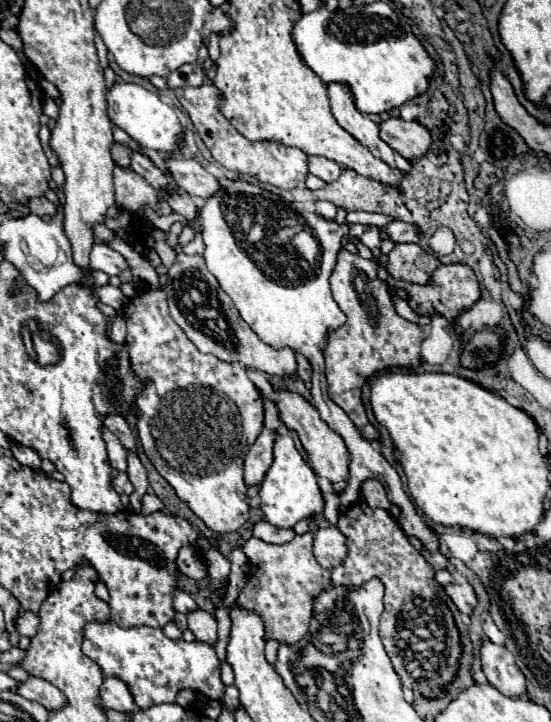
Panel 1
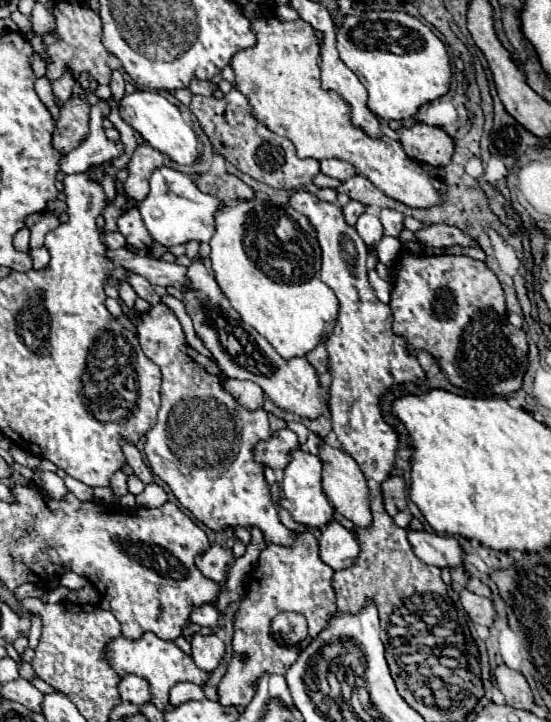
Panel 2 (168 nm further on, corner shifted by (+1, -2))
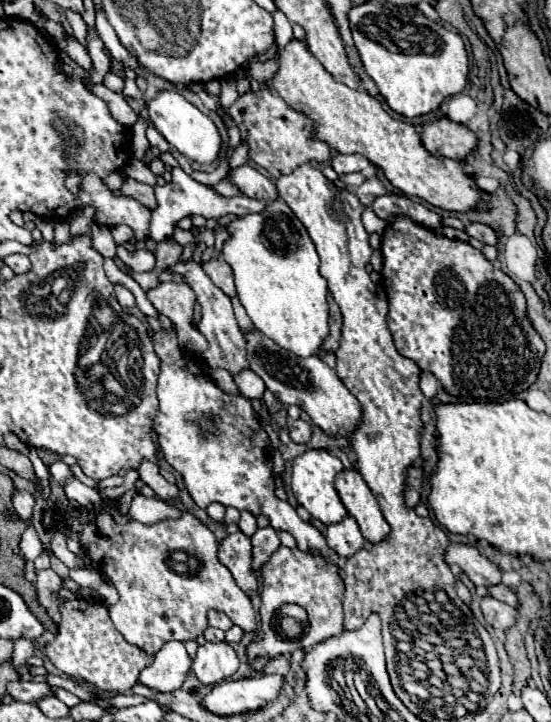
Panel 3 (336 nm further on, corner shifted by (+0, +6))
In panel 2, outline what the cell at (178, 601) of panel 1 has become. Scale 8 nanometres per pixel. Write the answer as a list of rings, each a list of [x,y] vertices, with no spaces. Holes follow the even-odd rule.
[[[200,605],[190,611],[190,621],[202,627],[214,627],[218,623],[218,611],[212,605]]]

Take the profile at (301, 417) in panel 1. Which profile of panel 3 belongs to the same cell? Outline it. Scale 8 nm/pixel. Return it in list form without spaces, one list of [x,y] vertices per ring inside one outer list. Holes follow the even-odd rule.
[[[345,469],[335,479],[335,487],[337,487],[337,493],[339,493],[345,509],[349,511],[349,515],[357,519],[363,537],[367,541],[371,541],[373,545],[385,541],[385,537],[391,533],[391,527],[385,521],[373,493],[371,493],[369,485],[363,481],[363,477],[357,471]]]

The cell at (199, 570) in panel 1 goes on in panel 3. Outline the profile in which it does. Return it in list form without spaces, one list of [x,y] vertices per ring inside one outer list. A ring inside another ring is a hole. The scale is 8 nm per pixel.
[[[235,531],[219,543],[219,561],[233,573],[233,579],[247,595],[257,593],[257,575],[251,565],[253,545],[243,531]]]

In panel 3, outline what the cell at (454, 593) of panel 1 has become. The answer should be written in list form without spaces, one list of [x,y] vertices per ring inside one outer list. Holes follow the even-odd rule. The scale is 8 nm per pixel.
[[[483,597],[481,599],[481,609],[483,609],[483,615],[485,615],[485,621],[495,627],[495,629],[511,629],[515,625],[515,619],[517,619],[517,611],[511,609],[509,605],[501,603],[501,601],[495,601],[493,597]]]

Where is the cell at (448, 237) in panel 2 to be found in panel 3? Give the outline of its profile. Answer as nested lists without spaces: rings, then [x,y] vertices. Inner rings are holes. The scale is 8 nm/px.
[[[471,223],[465,227],[465,231],[485,245],[497,245],[497,241],[499,241],[499,233],[487,225],[481,225],[481,223]]]

